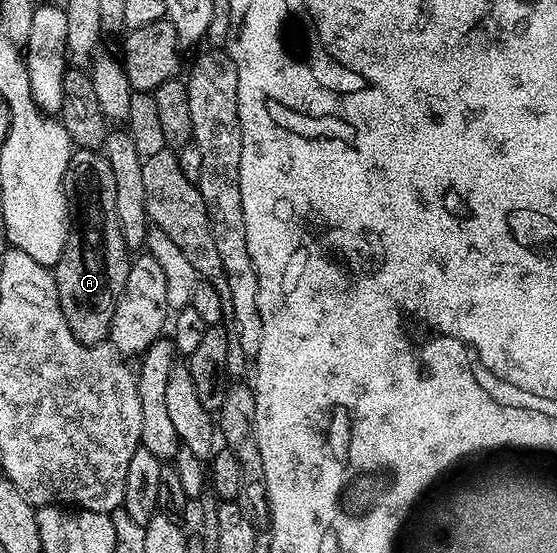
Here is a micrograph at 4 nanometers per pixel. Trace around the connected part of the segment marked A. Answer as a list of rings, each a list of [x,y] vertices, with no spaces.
[[[92,149],[71,151],[62,179],[70,229],[58,263],[53,265],[54,281],[72,334],[85,344],[101,344],[110,335],[112,314],[128,278],[131,253],[120,234],[116,218],[116,181],[105,155]]]

